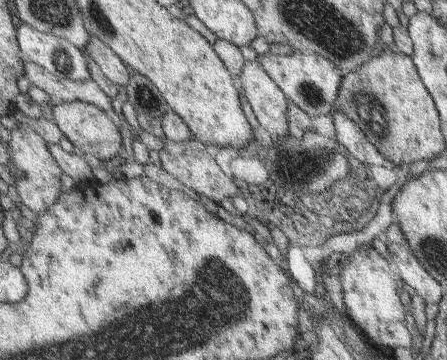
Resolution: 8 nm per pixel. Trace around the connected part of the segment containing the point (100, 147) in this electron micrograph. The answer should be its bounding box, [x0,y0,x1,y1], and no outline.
[53,100,126,161]

